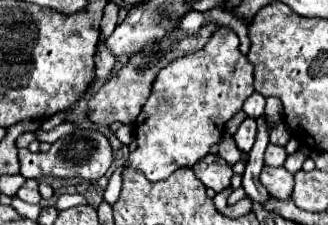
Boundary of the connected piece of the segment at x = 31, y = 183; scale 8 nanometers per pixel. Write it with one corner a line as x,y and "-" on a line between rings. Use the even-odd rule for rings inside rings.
26,180
24,186
16,192
16,196
24,202
30,202
30,204
40,204
42,196
38,192
38,180

